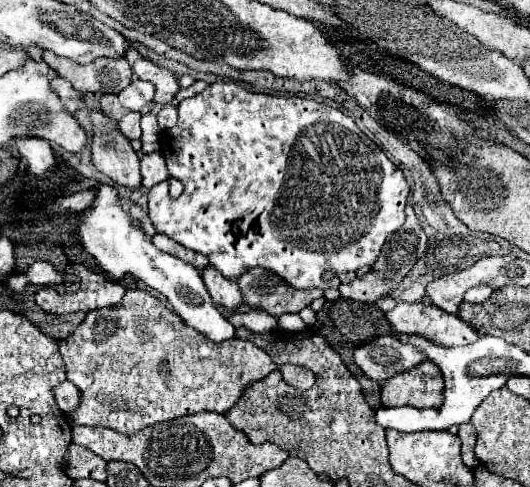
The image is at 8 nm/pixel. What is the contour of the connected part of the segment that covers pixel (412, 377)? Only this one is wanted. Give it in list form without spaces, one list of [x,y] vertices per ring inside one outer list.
[[[428,360],[408,372],[400,372],[382,384],[382,406],[438,408],[442,404],[444,380],[436,364]]]

